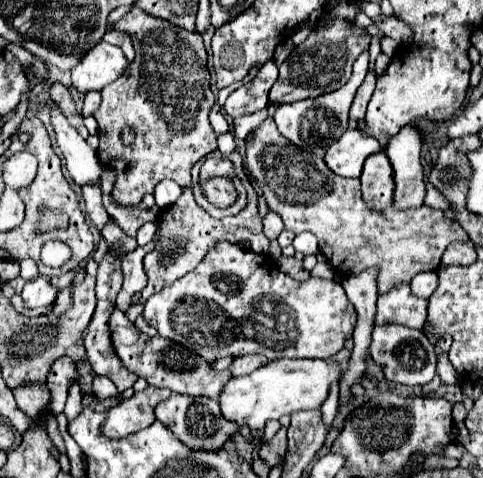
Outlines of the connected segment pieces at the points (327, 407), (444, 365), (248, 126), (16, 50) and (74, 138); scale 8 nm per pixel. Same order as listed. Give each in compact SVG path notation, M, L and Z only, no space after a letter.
M333 383L330 387L328 399L326 399L321 407L322 419L328 430L331 429L333 420L338 410L338 399L339 383Z
M446 353L440 355L440 359L438 359L438 375L446 385L448 385L448 381L460 381L458 373L456 373L456 369L452 369L452 363L448 361Z
M258 111L258 113L254 113L254 115L244 115L244 117L236 117L234 119L234 135L236 137L240 137L240 139L244 139L256 125L260 125L262 121L266 119L266 111Z
M8 43L6 46L6 50L10 51L15 56L15 58L20 61L22 68L25 69L28 69L28 67L32 65L33 59L35 58L30 52L13 43Z
M54 105L52 109L52 125L56 131L56 141L62 149L62 155L66 159L66 169L72 177L72 181L78 187L94 185L102 175L102 165L98 159L98 153L82 139L66 121L66 117L60 113L60 109Z

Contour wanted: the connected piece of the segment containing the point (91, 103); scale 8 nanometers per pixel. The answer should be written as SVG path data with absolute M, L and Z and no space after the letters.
M90 91L84 99L84 107L82 107L82 117L90 117L98 111L100 107L100 93L98 91Z

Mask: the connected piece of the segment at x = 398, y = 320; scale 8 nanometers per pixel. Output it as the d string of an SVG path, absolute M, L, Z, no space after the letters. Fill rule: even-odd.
M408 283L390 289L378 297L378 325L408 325L410 329L424 329L428 301L414 297Z

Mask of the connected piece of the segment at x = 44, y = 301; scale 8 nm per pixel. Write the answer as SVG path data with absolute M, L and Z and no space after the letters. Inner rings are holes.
M38 275L36 279L28 281L24 285L24 291L20 293L24 305L28 309L34 309L34 307L42 307L42 305L50 305L56 301L56 287L42 275Z

